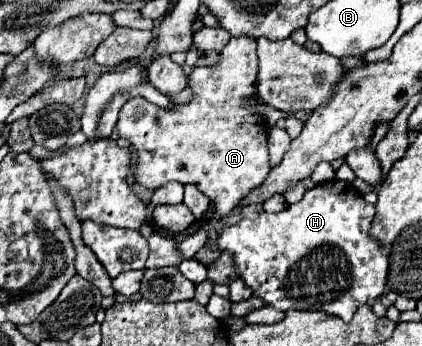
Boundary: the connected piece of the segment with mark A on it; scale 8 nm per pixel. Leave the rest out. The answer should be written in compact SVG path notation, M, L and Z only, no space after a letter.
M233 37L225 49L219 53L219 61L211 67L193 67L187 77L187 85L193 89L191 101L183 105L175 105L173 109L163 109L149 103L143 97L135 97L127 101L121 109L121 117L117 123L119 135L129 139L133 149L139 155L135 179L139 185L149 189L159 189L169 181L177 181L181 185L197 185L201 193L205 193L216 215L224 217L233 211L241 199L253 191L253 187L265 181L271 170L267 146L267 121L255 113L253 107L247 107L247 101L259 101L257 97L257 53L255 41L251 37Z

